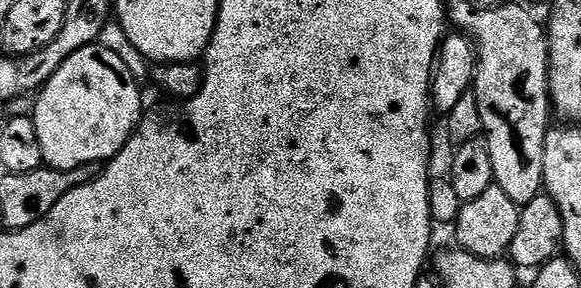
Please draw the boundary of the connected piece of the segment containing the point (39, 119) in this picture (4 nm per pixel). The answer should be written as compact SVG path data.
M92 44L73 52L51 79L38 91L33 102L37 140L41 140L43 161L52 170L72 170L94 162L103 164L125 148L145 113L141 83L129 72L125 60L102 44Z

